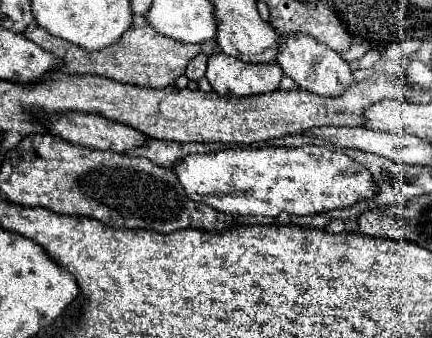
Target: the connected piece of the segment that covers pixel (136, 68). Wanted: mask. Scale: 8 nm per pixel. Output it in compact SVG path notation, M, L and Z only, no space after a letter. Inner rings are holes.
M31 26L23 34L29 40L33 40L35 44L39 44L43 50L53 52L63 60L63 66L59 68L59 72L79 74L79 76L97 74L97 76L107 76L107 78L121 80L121 82L127 82L133 86L151 86L151 88L165 88L169 84L173 84L179 76L183 76L185 66L193 56L197 56L197 54L211 56L213 52L217 52L215 40L205 40L199 44L185 44L185 42L177 42L175 38L157 34L151 26L129 28L113 46L107 46L97 52L83 50L67 40L51 36L45 30L41 30L39 26Z

